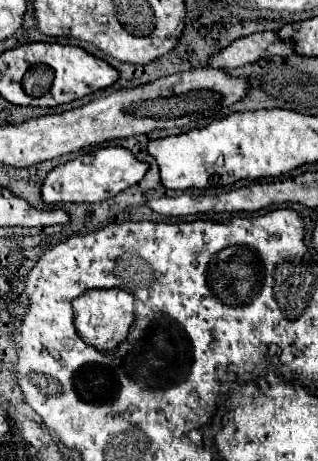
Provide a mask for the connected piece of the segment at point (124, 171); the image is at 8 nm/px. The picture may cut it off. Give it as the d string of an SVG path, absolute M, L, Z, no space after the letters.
M102 147L84 157L76 157L64 165L58 165L48 173L42 185L44 203L98 203L126 187L136 185L148 171L146 161L138 161L132 151L124 147Z

